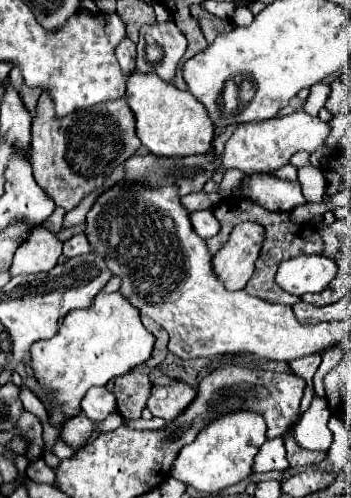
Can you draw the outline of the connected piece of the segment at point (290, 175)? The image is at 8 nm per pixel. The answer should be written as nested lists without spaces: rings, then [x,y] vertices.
[[[287,163],[285,167],[279,167],[277,171],[269,171],[269,175],[273,175],[275,179],[281,179],[281,181],[297,181],[297,167]]]

